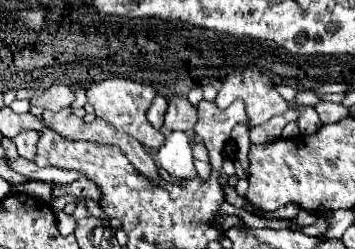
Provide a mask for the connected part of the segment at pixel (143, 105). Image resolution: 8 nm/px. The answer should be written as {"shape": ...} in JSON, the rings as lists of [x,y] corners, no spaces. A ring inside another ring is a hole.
{"shape":[[[105,79],[99,83],[91,83],[87,89],[87,99],[95,107],[95,113],[99,119],[111,123],[117,131],[125,131],[125,133],[137,137],[149,149],[157,149],[163,145],[161,131],[155,129],[145,117],[155,95],[157,95],[157,91],[151,85],[143,85],[143,83],[137,83],[131,79]]]}

